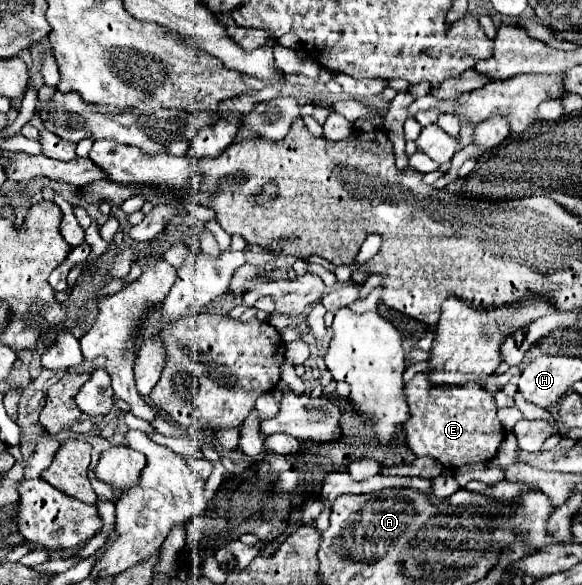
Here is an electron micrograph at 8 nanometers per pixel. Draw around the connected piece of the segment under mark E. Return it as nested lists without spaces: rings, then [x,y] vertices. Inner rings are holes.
[[[415,374],[411,382],[405,384],[405,396],[409,402],[411,418],[405,422],[407,432],[407,444],[413,450],[415,456],[429,456],[441,462],[445,468],[461,468],[465,464],[477,464],[477,462],[489,462],[503,438],[505,428],[501,426],[497,418],[497,404],[489,390],[477,386],[477,384],[465,384],[465,386],[431,386],[427,374]]]

